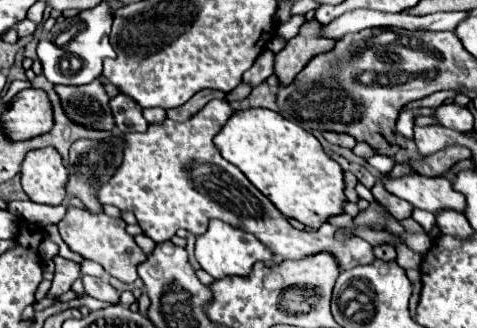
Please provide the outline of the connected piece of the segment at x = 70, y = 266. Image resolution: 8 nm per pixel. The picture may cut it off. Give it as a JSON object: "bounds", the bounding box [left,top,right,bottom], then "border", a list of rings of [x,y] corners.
{"bounds":[34,256,80,312],"border":[[[60,256],[54,258],[54,264],[56,264],[56,272],[54,272],[54,280],[52,280],[52,288],[48,292],[46,298],[42,298],[40,302],[34,304],[34,310],[40,312],[52,304],[56,304],[56,296],[62,294],[62,292],[68,292],[70,290],[70,284],[80,276],[80,266],[72,260],[64,260]]]}

